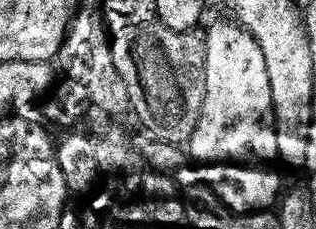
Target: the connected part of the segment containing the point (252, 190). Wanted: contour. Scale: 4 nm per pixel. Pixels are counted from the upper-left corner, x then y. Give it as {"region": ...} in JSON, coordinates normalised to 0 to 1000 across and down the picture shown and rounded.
{"region":[[[731,74],[715,79],[680,83],[649,118],[642,437],[617,555],[604,572],[601,607],[589,611],[585,642],[601,690],[627,716],[633,782],[674,825],[674,843],[715,904],[772,930],[826,921],[854,908],[889,852],[883,764],[870,751],[883,672],[858,463],[851,319],[839,301],[839,249],[826,231],[826,197],[813,197],[807,166],[753,92]]]}

